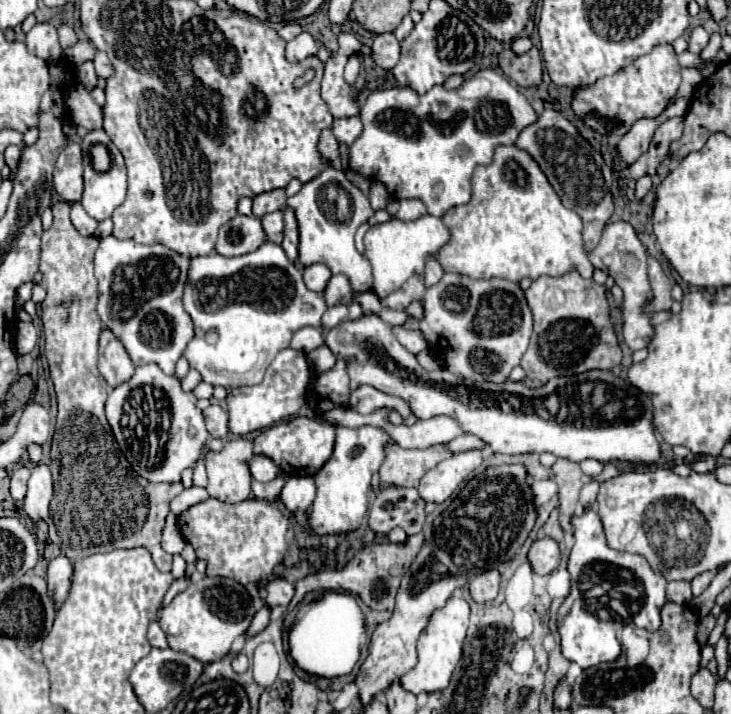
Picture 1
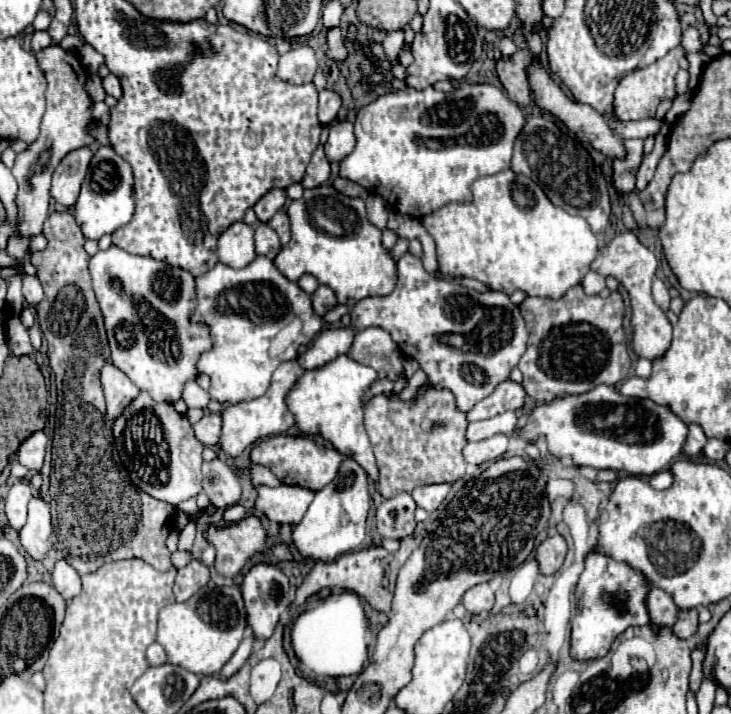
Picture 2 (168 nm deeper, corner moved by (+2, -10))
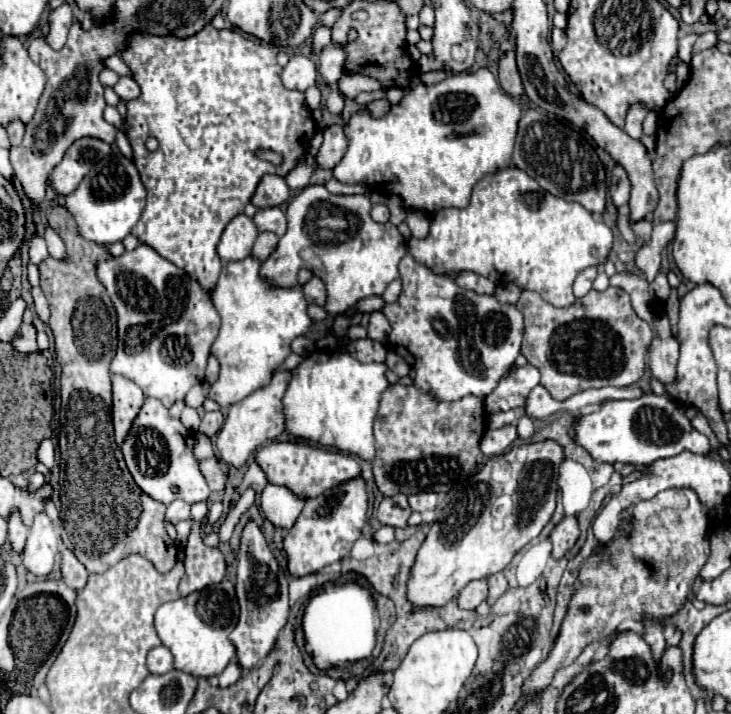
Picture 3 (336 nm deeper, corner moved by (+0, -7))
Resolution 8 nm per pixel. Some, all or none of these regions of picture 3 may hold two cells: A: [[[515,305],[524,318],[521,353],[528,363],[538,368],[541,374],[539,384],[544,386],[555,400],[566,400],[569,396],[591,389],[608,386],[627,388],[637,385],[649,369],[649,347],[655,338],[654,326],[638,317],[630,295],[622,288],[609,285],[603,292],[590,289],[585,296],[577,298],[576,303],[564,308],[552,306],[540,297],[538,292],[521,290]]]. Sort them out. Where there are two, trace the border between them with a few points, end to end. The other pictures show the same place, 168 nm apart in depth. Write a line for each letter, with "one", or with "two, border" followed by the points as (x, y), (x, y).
A: one

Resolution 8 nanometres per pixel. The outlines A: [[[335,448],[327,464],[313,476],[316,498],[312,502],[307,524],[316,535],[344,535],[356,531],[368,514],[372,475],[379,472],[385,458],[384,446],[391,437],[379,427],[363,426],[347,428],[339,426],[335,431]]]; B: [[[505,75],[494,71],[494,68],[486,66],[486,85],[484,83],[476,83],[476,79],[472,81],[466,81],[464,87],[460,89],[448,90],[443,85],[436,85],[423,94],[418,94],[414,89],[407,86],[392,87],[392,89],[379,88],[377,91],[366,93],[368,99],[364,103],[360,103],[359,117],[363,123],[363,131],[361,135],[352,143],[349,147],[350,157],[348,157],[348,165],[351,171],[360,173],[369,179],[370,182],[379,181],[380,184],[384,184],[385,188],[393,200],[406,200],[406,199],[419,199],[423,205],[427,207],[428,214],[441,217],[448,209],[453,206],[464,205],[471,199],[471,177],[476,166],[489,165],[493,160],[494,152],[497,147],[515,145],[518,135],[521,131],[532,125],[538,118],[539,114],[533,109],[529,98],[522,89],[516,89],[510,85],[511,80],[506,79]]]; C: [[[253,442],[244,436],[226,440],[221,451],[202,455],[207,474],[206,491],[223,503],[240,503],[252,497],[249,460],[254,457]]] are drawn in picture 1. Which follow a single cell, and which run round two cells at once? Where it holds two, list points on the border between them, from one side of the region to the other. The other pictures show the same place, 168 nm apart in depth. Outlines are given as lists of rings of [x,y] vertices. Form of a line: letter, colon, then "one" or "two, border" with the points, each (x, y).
A: one
B: one
C: one

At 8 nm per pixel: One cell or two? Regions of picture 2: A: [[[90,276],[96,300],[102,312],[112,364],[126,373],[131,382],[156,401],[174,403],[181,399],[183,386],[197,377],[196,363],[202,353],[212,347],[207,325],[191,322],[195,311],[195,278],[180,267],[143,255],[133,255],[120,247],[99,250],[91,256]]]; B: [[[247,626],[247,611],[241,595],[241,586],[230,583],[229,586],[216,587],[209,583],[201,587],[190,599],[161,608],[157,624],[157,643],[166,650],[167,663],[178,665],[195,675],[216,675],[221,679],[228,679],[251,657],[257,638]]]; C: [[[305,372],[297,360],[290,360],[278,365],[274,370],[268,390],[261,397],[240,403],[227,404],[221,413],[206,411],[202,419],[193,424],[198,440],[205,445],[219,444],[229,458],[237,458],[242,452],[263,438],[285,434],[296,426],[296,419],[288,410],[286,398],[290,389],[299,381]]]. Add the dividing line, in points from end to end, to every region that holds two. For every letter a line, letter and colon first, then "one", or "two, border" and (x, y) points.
A: one
B: two, border (247, 628), (243, 632), (235, 651), (218, 672), (219, 675)
C: two, border (221, 413), (221, 428), (219, 443)

